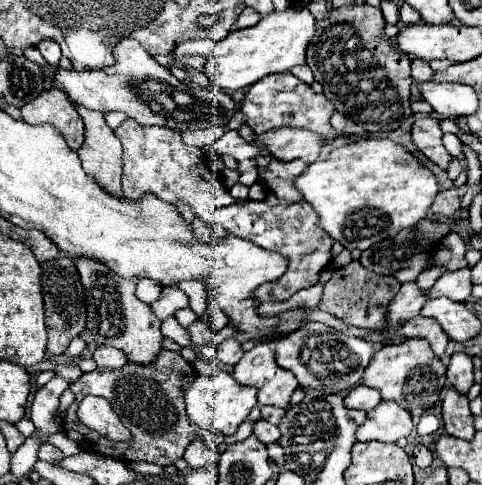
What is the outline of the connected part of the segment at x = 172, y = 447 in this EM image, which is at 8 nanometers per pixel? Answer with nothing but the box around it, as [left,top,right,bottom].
[65,351,203,467]

